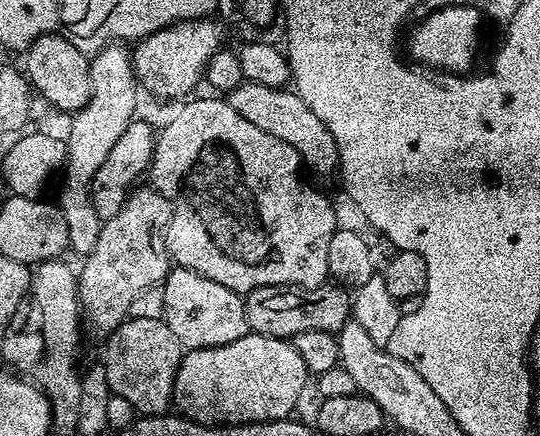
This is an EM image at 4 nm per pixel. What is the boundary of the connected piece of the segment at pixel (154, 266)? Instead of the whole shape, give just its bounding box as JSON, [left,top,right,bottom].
[77,195,171,334]

